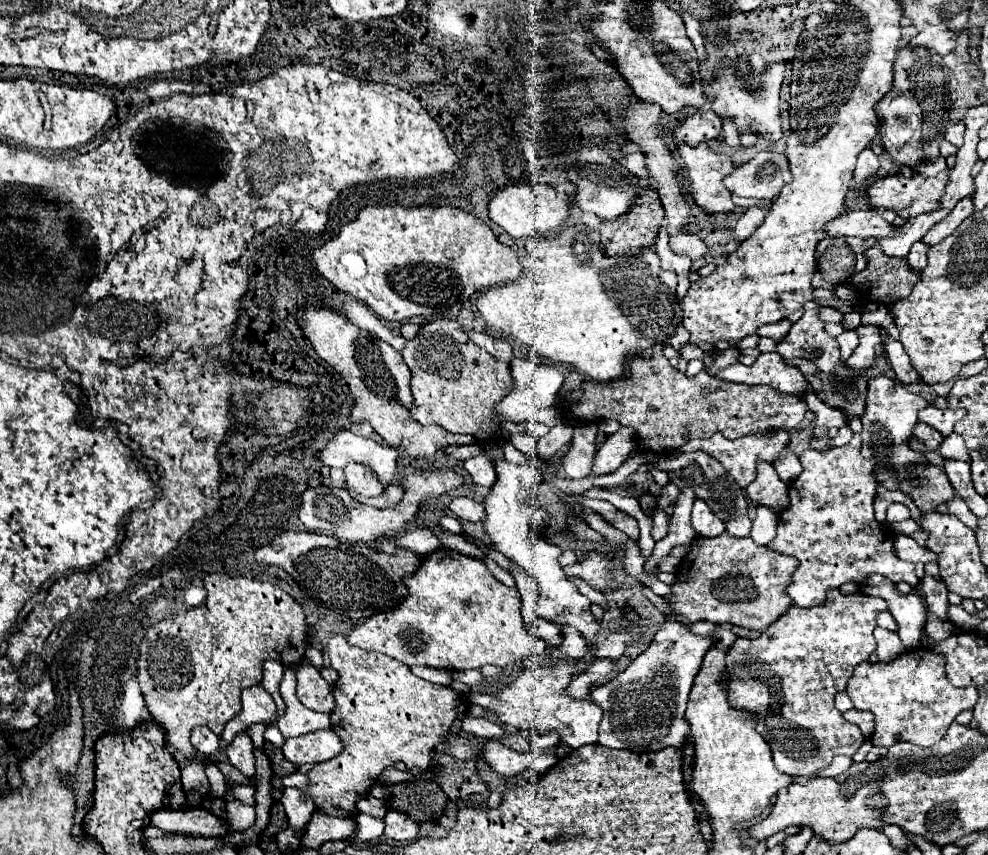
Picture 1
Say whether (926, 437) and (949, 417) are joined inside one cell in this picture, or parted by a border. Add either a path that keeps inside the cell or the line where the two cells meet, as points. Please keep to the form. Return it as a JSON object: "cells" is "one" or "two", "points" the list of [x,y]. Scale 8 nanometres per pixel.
{"cells":"two","points":[[920,421],[925,422],[925,424],[928,424],[930,427],[933,427],[935,428],[935,430],[938,430],[944,437]]}

